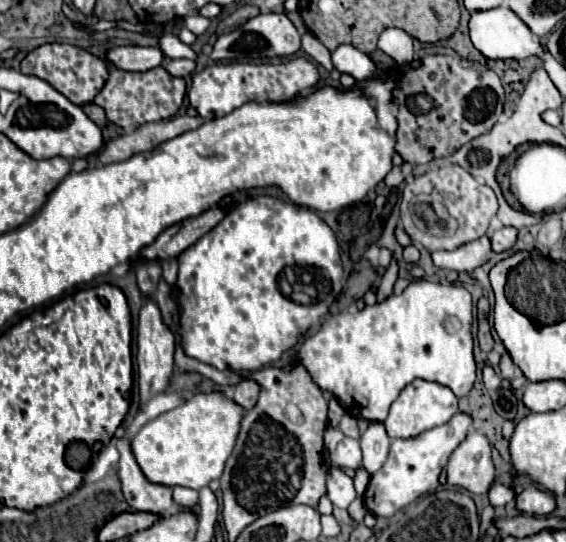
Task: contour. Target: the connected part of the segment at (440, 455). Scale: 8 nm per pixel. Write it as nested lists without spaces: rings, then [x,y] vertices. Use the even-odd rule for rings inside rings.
[[[456,412],[448,424],[430,428],[428,432],[422,432],[412,438],[394,438],[384,468],[380,468],[380,472],[370,478],[370,484],[362,496],[366,510],[374,516],[390,518],[426,492],[434,492],[438,488],[440,472],[444,470],[456,446],[466,438],[470,426],[472,416],[466,412]]]

